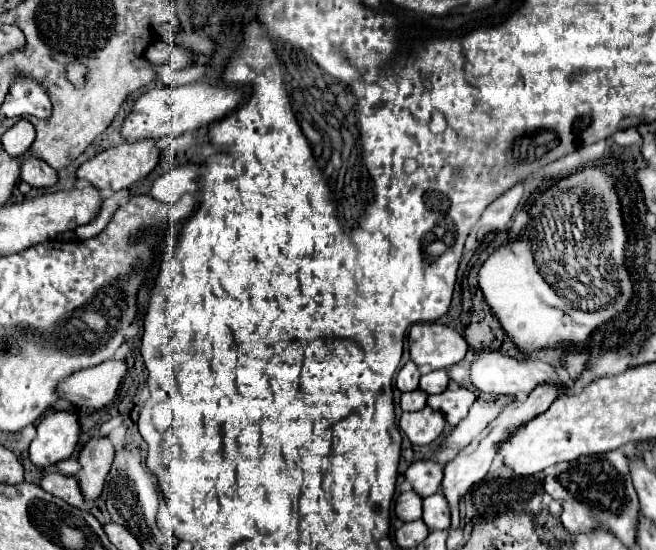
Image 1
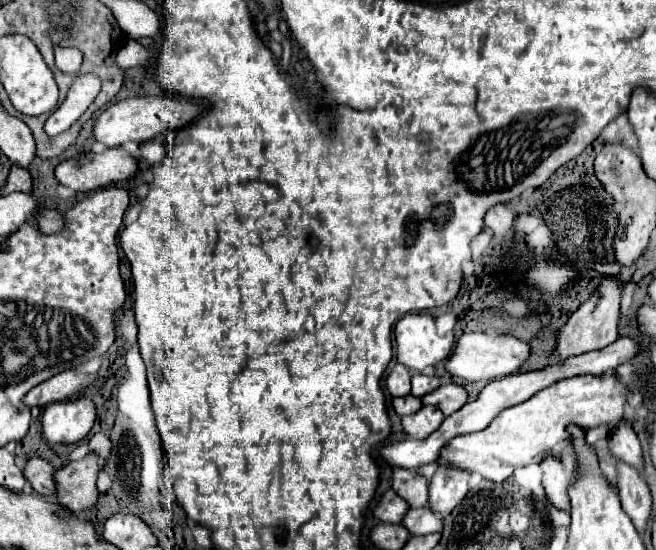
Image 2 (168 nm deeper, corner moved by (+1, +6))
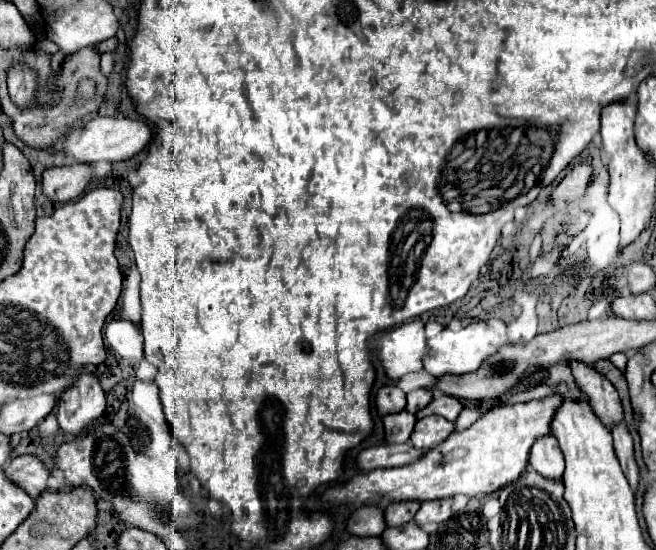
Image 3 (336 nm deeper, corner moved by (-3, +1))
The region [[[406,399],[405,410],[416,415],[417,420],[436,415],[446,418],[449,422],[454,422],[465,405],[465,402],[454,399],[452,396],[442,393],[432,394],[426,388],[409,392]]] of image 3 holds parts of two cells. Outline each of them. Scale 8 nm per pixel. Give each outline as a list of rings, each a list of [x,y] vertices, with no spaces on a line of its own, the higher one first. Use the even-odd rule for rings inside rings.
[[[420,388],[418,390],[413,390],[406,395],[407,404],[405,410],[410,412],[410,414],[416,415],[416,412],[421,411],[426,405],[430,404],[433,399],[433,394],[431,391],[427,391],[426,388]]]
[[[442,393],[433,394],[430,404],[416,412],[416,419],[425,418],[426,416],[442,416],[449,422],[454,422],[463,409],[465,402],[454,399],[452,396],[443,395]]]

